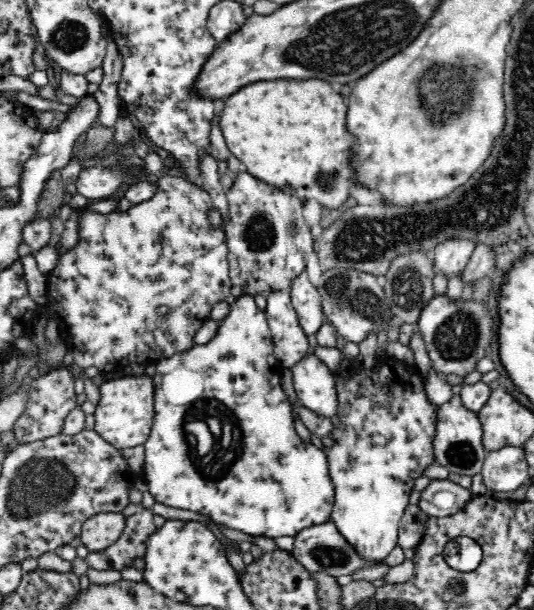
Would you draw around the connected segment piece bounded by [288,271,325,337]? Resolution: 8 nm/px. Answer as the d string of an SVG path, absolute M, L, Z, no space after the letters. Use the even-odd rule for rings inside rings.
M306 271L294 277L289 286L288 295L301 327L308 332L308 335L315 336L325 322L325 315L319 290L308 281Z

